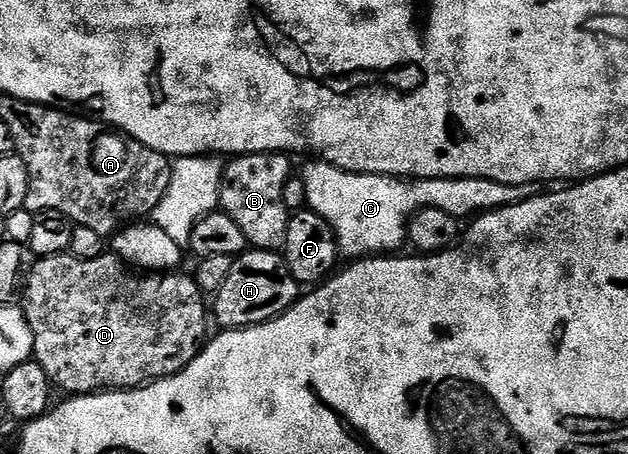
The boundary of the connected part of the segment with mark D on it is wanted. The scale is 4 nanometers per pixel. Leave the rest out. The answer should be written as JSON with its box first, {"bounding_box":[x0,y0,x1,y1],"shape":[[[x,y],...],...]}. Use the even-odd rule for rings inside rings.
{"bounding_box":[23,252,211,396],"shape":[[[68,252],[56,254],[50,258],[37,258],[33,267],[29,270],[29,278],[25,281],[23,291],[23,309],[27,316],[27,324],[31,324],[33,333],[33,358],[47,372],[49,381],[58,391],[66,390],[69,396],[83,394],[100,394],[110,390],[140,390],[151,382],[158,382],[164,378],[175,376],[195,356],[201,353],[207,339],[210,337],[209,322],[211,326],[211,310],[205,307],[207,295],[199,288],[196,277],[192,273],[182,272],[138,272],[134,267],[125,263],[112,252],[106,252],[95,256],[95,260],[79,260],[75,255]]]}

